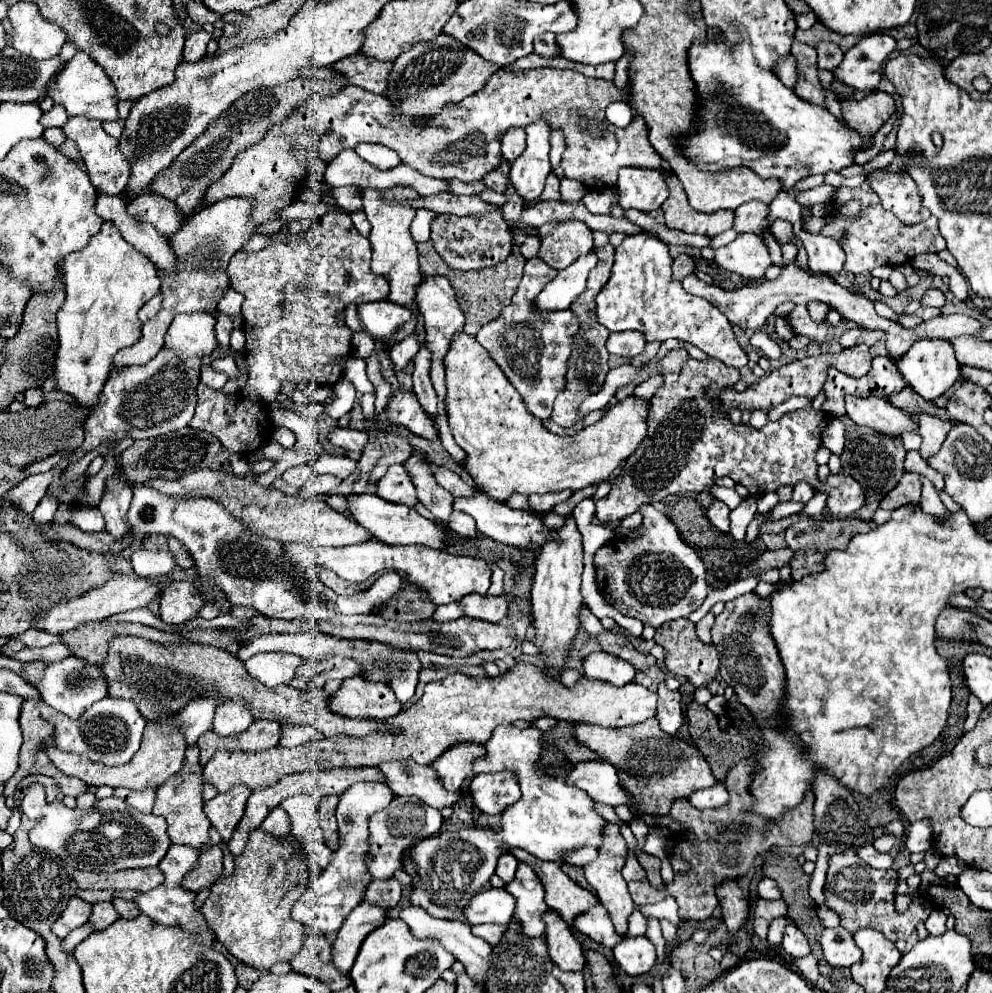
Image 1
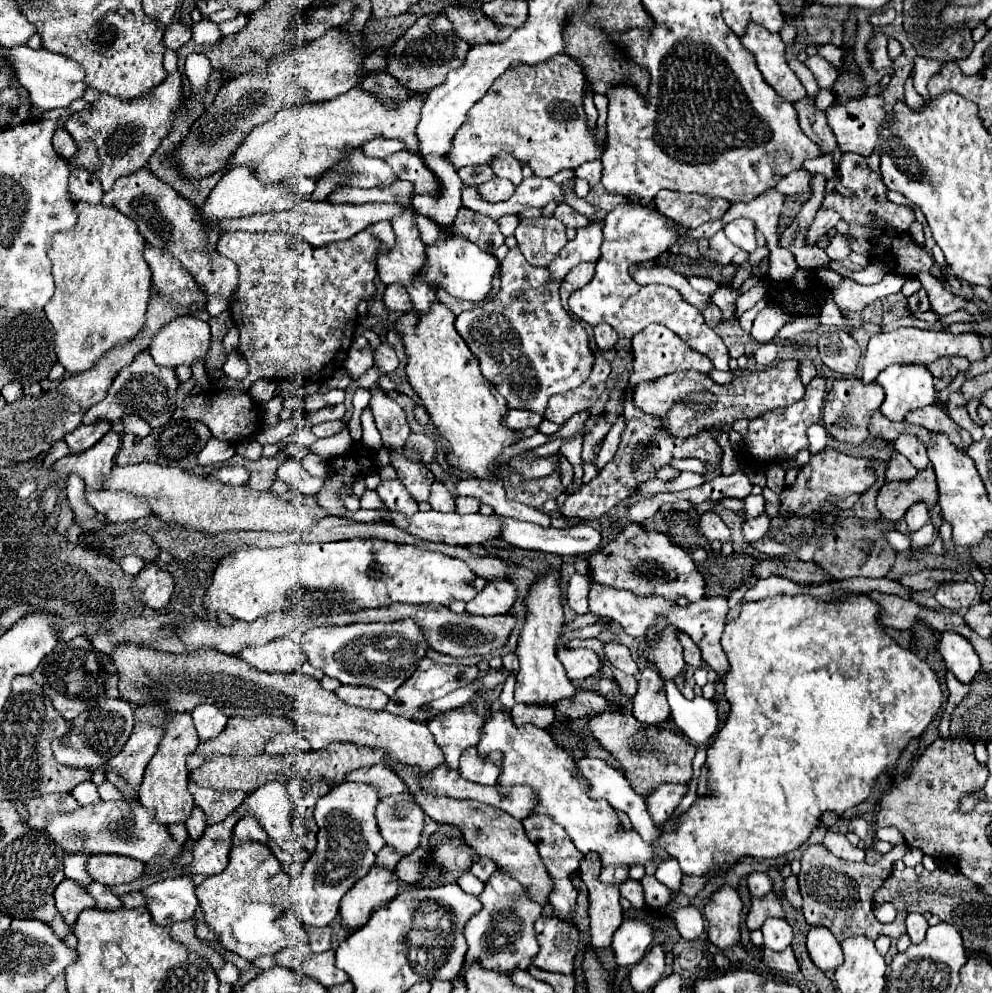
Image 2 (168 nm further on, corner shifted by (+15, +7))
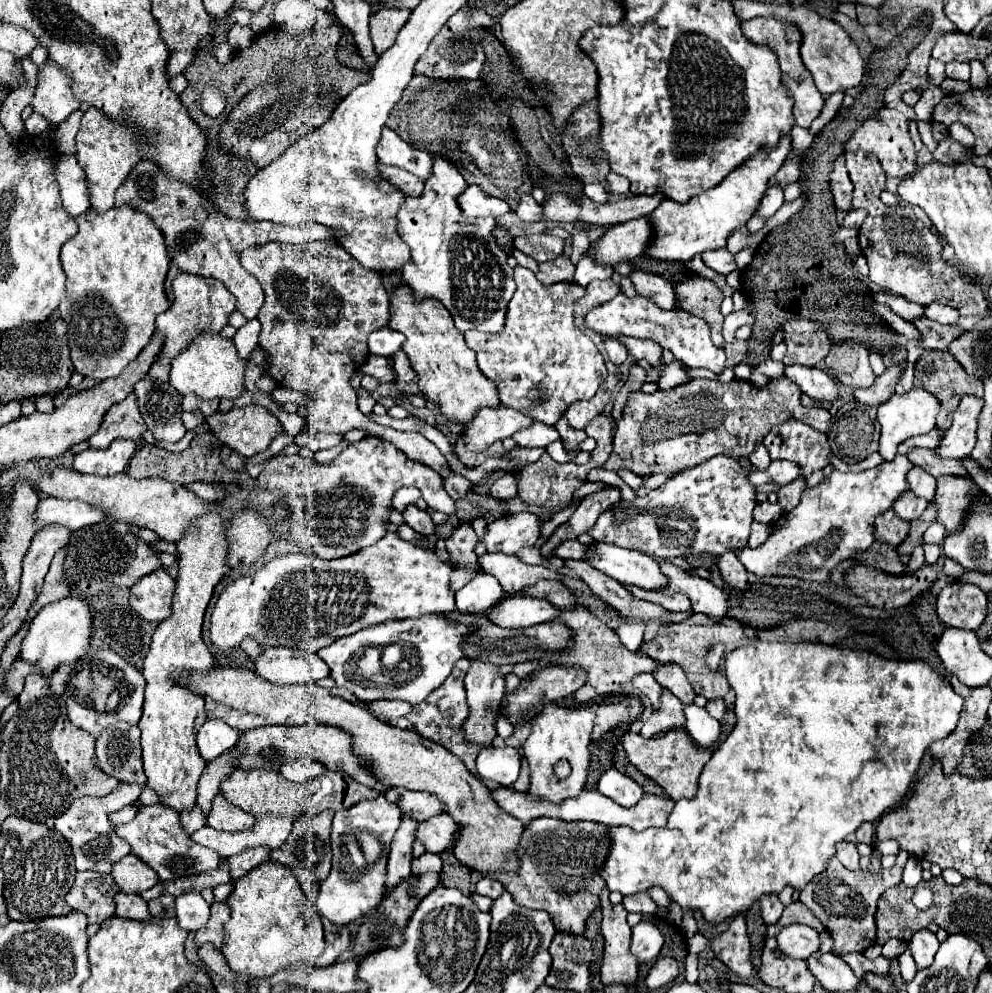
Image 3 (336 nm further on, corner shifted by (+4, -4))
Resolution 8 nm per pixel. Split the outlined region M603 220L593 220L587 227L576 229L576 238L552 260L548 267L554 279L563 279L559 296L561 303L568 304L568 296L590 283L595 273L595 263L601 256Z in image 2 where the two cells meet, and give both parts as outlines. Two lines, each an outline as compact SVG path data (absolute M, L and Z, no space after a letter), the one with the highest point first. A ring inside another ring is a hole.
M604 219L593 220L587 227L577 228L576 238L568 241L555 260L547 266L551 276L563 279L581 262L596 263L601 256L603 227Z
M581 262L575 268L566 274L563 278L562 285L560 285L559 296L561 303L566 306L568 304L568 296L571 296L575 290L586 286L590 283L595 273L595 263Z

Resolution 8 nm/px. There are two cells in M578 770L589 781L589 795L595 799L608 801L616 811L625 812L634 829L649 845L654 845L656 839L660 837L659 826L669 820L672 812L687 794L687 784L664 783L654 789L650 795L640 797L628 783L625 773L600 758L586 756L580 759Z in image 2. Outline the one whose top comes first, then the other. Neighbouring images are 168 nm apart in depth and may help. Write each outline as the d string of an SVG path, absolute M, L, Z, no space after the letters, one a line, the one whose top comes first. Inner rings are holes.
M588 756L579 760L578 770L589 781L590 788L588 791L591 797L606 800L616 811L625 812L630 818L632 826L640 834L644 842L654 845L656 839L660 837L659 827L652 823L643 797L640 797L631 784L628 783L625 773L619 771L616 767L610 766L603 759Z
M664 783L643 797L652 823L657 827L665 824L686 794L687 784Z

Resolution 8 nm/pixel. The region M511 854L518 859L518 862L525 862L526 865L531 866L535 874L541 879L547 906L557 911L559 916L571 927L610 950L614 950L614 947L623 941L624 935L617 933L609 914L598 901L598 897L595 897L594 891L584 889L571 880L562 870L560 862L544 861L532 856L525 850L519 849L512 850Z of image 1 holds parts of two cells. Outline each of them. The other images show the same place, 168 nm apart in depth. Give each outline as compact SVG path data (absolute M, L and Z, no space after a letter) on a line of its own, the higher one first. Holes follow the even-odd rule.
M519 849L512 850L511 854L518 862L531 866L541 879L547 906L557 911L568 924L571 925L576 917L600 904L594 891L584 889L571 880L562 870L560 862L544 861Z
M601 904L576 917L571 927L610 950L614 950L624 938L624 935L617 933L609 914Z

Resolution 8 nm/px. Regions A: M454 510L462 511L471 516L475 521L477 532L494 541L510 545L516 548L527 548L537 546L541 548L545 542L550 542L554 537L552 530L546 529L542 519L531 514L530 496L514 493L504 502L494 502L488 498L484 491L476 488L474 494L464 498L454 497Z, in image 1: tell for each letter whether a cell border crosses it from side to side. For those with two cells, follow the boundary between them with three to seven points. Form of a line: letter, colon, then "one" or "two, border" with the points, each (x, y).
A: two, border (504, 503), (512, 508), (530, 512)

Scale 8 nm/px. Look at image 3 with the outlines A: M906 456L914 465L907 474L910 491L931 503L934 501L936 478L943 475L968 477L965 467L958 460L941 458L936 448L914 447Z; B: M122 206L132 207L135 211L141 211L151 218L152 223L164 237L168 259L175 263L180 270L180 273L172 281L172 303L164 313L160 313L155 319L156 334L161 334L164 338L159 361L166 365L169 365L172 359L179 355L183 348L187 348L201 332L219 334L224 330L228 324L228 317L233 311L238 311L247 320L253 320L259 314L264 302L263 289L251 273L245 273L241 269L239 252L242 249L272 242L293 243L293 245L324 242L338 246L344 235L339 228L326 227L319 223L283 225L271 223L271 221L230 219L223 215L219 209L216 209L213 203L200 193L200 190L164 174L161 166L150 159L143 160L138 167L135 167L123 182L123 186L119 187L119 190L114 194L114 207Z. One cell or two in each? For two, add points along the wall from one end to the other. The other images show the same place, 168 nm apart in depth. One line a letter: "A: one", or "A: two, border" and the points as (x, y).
A: two, border (914, 466), (922, 466), (936, 477)
B: two, border (180, 272), (218, 280), (235, 300), (234, 308), (236, 310)

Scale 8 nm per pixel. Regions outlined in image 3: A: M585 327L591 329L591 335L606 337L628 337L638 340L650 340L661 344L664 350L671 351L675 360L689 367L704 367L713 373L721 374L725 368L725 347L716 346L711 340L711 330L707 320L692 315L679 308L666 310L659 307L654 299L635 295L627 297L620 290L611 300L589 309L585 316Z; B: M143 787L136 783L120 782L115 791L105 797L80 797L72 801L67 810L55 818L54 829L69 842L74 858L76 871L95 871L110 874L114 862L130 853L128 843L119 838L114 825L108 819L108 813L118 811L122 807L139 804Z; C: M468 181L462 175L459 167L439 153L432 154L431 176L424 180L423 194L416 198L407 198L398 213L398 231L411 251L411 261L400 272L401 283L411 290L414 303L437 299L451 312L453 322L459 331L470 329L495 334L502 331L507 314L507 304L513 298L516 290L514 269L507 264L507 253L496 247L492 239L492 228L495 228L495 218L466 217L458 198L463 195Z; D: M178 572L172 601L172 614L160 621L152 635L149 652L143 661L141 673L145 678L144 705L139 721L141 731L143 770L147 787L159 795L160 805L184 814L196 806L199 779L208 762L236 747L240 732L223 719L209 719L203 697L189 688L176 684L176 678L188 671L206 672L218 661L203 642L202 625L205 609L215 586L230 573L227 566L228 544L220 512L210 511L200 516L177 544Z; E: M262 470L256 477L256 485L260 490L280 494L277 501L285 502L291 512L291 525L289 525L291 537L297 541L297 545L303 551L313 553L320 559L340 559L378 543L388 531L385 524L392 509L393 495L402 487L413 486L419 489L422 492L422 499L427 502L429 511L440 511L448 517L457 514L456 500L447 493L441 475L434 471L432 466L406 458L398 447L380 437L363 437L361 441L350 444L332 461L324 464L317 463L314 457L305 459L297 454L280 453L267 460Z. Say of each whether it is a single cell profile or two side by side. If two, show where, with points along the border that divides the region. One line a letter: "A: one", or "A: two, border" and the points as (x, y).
A: one
B: one
C: one
D: two, border (208, 718), (198, 729), (195, 736), (196, 749), (207, 762)
E: one

